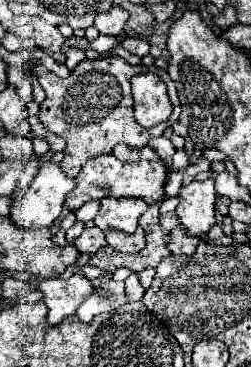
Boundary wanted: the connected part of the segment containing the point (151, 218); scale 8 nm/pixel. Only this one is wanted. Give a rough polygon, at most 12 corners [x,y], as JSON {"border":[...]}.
{"border":[[159,204],[149,206],[141,216],[139,224],[147,230],[147,226],[159,224]]}

